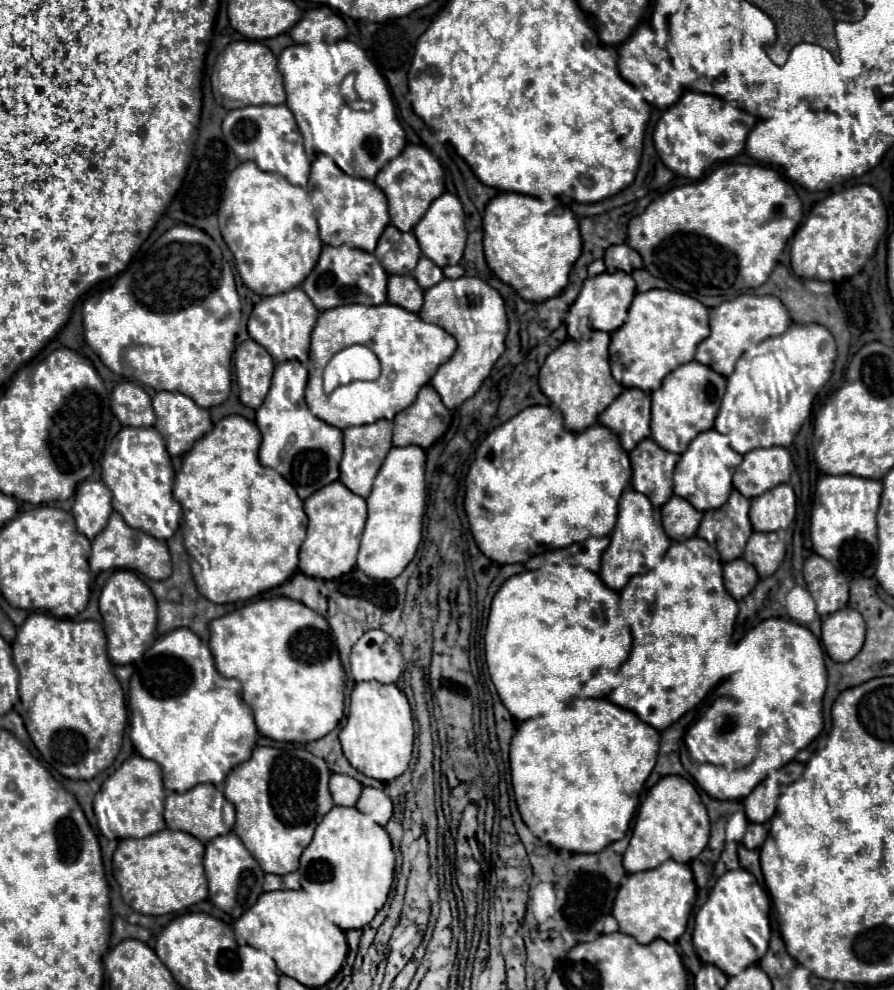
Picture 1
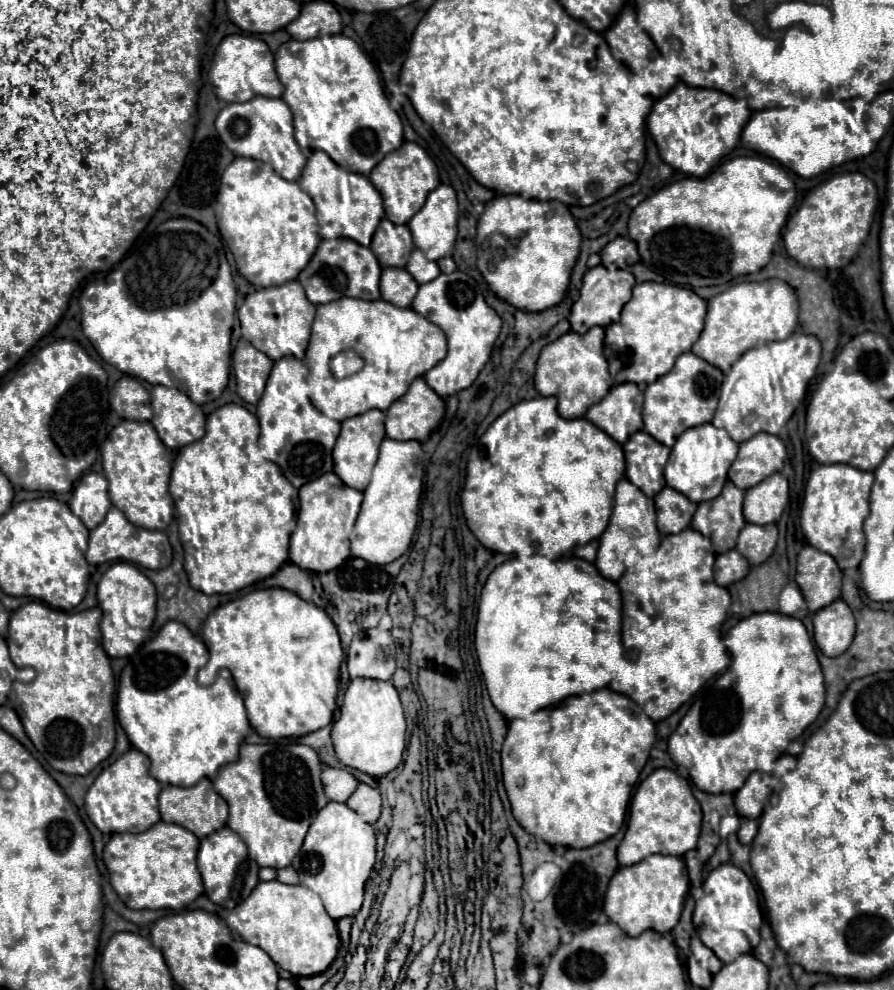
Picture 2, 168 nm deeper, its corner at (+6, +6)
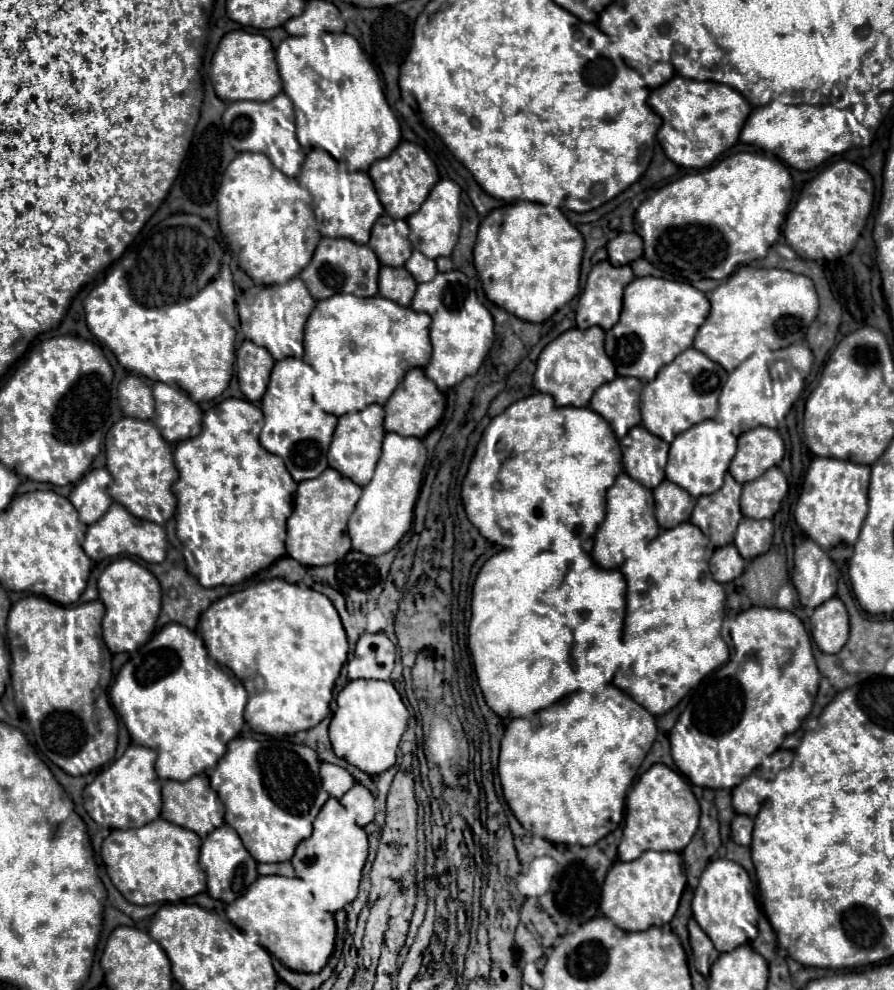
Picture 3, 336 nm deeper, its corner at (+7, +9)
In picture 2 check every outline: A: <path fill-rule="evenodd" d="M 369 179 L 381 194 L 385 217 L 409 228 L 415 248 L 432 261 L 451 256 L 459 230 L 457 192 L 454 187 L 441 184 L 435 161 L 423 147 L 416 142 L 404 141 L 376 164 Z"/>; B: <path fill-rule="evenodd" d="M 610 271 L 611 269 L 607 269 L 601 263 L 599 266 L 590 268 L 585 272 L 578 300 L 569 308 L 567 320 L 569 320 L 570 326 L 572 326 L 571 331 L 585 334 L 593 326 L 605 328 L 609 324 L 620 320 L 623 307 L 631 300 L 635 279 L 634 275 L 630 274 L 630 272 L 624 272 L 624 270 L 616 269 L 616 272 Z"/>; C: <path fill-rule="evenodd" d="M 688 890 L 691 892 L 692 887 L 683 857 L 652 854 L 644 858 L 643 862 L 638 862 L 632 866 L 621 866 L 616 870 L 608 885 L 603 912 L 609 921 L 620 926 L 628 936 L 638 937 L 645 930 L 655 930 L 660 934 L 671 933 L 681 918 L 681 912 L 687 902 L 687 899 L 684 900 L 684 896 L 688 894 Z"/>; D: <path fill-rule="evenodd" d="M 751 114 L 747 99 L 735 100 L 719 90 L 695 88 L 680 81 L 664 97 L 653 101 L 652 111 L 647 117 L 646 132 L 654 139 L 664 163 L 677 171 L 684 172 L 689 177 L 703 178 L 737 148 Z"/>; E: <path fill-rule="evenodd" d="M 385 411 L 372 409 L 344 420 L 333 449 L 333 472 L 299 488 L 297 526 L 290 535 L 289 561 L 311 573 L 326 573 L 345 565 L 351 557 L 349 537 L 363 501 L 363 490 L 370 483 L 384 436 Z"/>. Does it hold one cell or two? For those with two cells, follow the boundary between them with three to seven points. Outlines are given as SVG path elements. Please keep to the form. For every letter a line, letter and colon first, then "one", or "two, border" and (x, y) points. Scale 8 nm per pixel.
A: two, border (441, 184), (425, 198), (423, 203), (406, 222), (406, 225)
B: one
C: one
D: one
E: two, border (333, 472), (345, 485), (362, 491)

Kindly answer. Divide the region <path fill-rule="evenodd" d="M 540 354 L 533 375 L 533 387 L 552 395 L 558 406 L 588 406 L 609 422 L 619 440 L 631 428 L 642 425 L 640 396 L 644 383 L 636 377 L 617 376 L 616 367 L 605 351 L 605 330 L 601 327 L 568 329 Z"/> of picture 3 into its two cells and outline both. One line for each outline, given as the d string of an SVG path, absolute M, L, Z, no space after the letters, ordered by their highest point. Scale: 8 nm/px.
M601 327L568 329L540 354L533 375L533 387L541 393L552 395L558 406L587 407L599 387L618 377L616 367L605 351L605 330Z
M618 376L604 383L592 395L588 407L609 422L619 440L635 426L642 425L640 396L644 389L642 380L636 377Z

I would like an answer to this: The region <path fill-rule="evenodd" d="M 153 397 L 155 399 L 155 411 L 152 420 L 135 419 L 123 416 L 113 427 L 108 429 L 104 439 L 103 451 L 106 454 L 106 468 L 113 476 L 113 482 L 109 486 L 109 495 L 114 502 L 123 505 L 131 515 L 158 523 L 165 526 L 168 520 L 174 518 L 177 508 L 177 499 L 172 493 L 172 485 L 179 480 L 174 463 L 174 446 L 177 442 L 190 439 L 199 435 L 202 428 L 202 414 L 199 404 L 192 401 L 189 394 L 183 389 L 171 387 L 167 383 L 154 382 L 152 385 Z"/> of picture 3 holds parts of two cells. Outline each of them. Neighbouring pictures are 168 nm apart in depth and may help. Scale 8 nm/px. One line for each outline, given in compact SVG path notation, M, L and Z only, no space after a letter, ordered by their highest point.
M154 382L152 392L155 399L152 421L167 442L175 446L177 442L199 435L203 412L186 391Z
M123 416L108 429L103 451L106 454L106 468L113 476L109 495L114 502L123 505L131 515L165 526L174 518L177 499L172 493L172 485L179 480L174 463L174 445L167 442L152 420Z

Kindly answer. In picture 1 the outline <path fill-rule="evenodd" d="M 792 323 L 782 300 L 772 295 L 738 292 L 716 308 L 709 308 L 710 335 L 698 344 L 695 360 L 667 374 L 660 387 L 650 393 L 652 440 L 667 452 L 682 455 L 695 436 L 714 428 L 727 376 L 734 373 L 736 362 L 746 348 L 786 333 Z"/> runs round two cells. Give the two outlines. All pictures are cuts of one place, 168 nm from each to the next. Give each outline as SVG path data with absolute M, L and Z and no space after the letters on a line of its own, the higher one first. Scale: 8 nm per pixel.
M738 292L716 308L709 308L710 335L698 344L695 360L722 376L730 376L734 373L737 360L746 353L746 348L786 333L792 323L790 313L777 296Z
M696 360L667 374L660 387L650 393L652 440L667 452L682 455L695 436L714 428L726 386L727 377Z

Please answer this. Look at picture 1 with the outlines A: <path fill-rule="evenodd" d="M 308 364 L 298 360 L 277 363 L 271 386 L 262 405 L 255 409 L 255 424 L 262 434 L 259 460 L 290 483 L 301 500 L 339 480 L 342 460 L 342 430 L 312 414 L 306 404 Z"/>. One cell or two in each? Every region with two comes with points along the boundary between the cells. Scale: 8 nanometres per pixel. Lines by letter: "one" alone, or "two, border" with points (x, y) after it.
A: one

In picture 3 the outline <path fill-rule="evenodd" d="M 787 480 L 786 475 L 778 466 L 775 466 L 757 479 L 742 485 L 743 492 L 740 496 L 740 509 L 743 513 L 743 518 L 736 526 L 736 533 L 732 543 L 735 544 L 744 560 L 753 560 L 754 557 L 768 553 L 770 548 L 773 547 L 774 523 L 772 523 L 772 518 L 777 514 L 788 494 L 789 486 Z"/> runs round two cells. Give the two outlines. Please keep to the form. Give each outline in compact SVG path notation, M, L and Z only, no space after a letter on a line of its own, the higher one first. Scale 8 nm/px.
M778 466L742 485L740 509L743 517L772 520L788 494L786 475Z
M743 517L738 526L733 544L744 560L768 553L773 547L774 523L769 519L750 519Z

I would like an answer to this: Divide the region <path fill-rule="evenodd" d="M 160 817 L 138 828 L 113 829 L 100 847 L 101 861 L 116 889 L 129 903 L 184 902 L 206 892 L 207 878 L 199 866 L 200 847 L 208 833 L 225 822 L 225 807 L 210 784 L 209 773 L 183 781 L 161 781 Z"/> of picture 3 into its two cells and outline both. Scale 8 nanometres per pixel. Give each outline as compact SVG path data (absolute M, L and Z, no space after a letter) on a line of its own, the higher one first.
M209 773L192 776L183 781L174 779L161 781L162 810L160 817L179 827L195 832L201 840L205 840L208 833L221 827L225 822L225 807L216 791L210 784Z
M162 817L138 828L110 832L100 847L101 861L113 885L129 903L144 906L184 902L206 892L207 878L199 866L202 840L195 832Z

